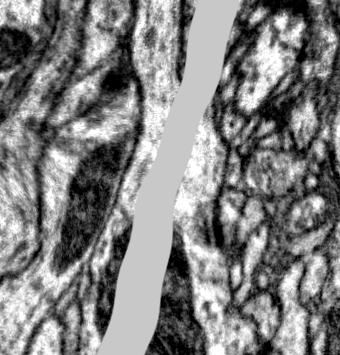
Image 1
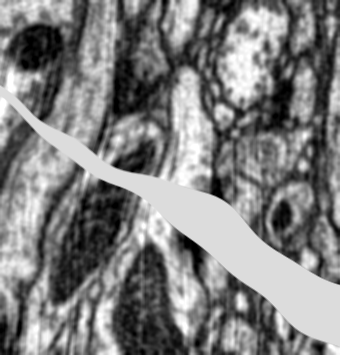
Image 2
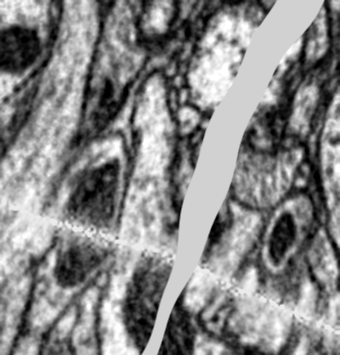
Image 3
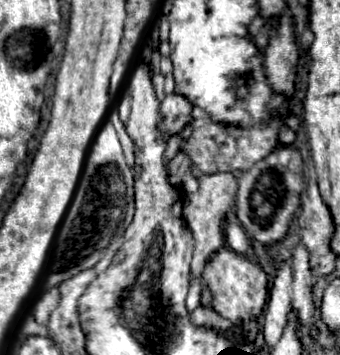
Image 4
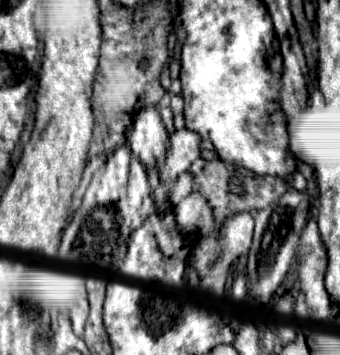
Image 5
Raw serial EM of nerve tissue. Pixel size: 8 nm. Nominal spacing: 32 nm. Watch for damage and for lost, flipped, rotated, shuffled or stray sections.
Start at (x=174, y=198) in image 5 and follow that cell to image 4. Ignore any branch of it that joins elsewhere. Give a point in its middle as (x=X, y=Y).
(x=175, y=143)

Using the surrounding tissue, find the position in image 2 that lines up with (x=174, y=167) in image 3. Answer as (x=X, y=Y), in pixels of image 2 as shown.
(x=210, y=158)

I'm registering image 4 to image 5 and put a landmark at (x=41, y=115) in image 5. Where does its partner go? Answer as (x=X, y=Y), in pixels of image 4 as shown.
(x=59, y=102)

